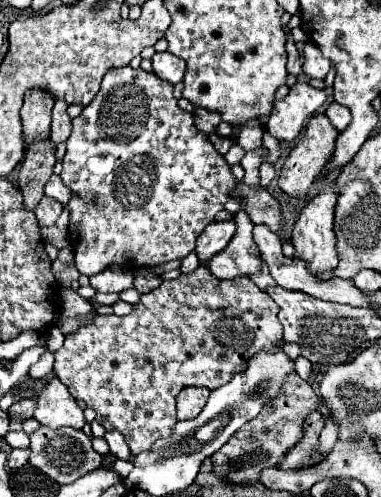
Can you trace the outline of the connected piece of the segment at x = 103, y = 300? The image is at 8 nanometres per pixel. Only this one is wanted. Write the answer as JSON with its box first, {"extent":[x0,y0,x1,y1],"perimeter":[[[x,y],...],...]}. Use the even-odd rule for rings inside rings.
{"extent":[90,293,119,309],"perimeter":[[[96,293],[90,301],[93,304],[94,309],[96,309],[100,305],[113,305],[116,301],[119,300],[119,294],[111,293],[111,294],[103,294],[103,293]]]}

